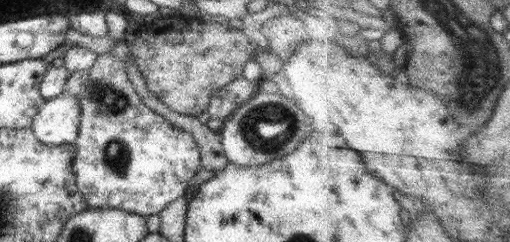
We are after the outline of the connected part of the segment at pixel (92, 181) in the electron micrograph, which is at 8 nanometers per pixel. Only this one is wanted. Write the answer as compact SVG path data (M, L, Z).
M113 54L98 55L89 69L70 73L63 92L75 94L80 101L82 120L77 139L73 143L76 147L73 173L75 185L85 197L89 209L107 206L147 217L157 215L167 205L185 196L189 182L202 167L198 143L188 131L175 127L143 103L129 81L123 60Z

